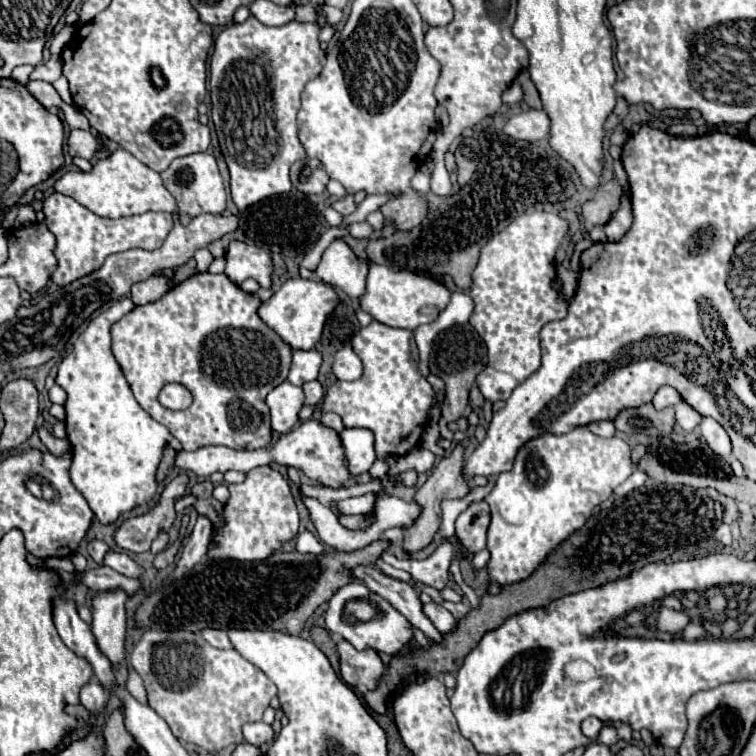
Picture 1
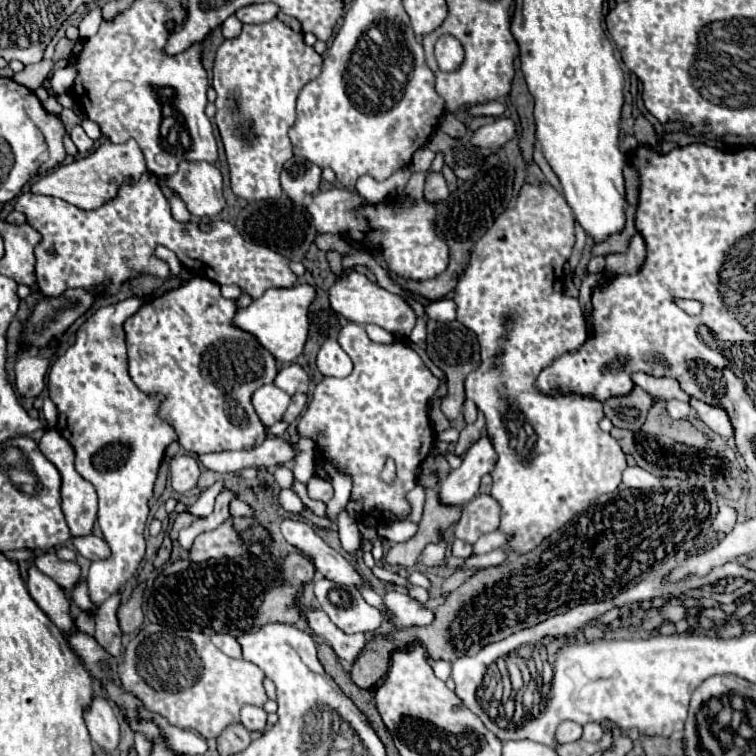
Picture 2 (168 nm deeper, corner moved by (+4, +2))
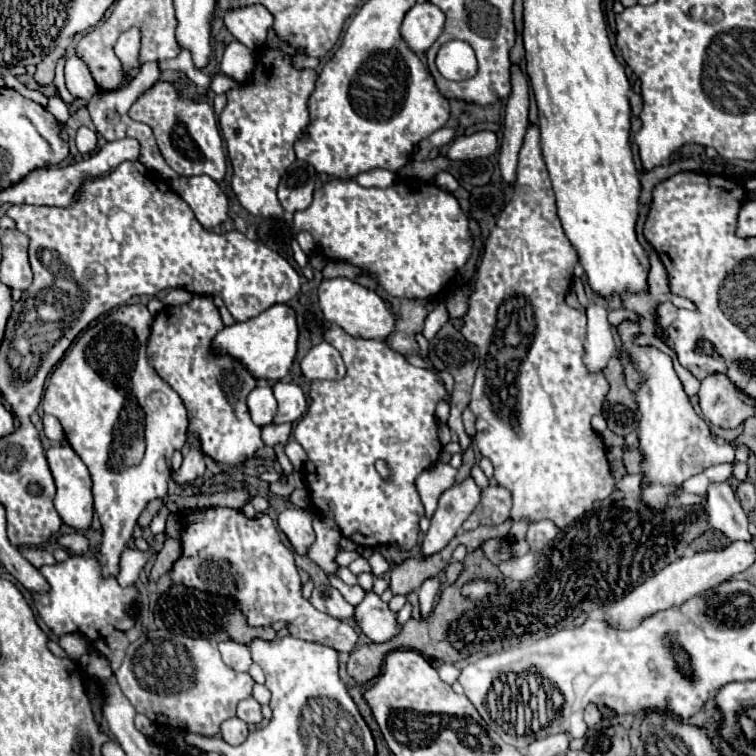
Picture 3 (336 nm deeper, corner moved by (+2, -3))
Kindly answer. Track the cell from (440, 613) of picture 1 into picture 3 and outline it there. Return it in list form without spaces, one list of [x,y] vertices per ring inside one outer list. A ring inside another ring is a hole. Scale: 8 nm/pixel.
[[[359,573],[359,585],[367,589],[365,599],[355,607],[355,621],[359,623],[361,631],[373,641],[373,643],[383,643],[387,639],[393,639],[395,635],[401,633],[401,625],[397,621],[397,613],[389,609],[385,601],[379,599],[371,591],[373,577],[365,579],[365,573]]]

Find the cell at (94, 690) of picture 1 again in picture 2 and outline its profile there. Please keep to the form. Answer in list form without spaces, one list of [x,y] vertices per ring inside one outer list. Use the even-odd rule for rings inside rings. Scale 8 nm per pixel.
[[[93,698],[91,708],[85,714],[85,722],[93,742],[105,754],[111,754],[119,744],[119,722],[105,698]]]

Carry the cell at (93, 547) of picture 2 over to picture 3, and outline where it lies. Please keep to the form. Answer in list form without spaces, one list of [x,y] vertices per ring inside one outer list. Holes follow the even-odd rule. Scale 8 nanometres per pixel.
[[[69,533],[59,539],[59,543],[71,553],[71,555],[85,555],[89,553],[89,539],[83,533]]]

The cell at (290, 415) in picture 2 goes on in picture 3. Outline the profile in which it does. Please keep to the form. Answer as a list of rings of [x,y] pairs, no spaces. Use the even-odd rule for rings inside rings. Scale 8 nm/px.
[[[281,423],[281,425],[265,425],[263,427],[263,441],[265,445],[273,447],[275,443],[287,443],[291,435],[293,425],[291,423]]]

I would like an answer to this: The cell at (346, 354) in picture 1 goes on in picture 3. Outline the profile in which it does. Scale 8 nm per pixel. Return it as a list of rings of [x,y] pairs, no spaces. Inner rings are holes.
[[[321,341],[305,355],[301,361],[301,371],[307,379],[343,379],[345,363],[333,345]]]

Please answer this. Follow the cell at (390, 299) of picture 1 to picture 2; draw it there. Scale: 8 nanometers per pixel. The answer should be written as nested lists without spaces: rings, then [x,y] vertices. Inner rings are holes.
[[[351,270],[343,278],[335,280],[335,284],[329,288],[329,304],[343,318],[357,322],[357,324],[377,324],[401,340],[409,338],[409,334],[417,322],[415,312],[409,308],[409,304],[401,296],[383,290],[379,284],[369,282],[365,274],[359,274],[355,270]]]

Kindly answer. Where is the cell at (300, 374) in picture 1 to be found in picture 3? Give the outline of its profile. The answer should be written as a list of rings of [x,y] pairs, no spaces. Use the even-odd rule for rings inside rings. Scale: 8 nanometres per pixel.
[[[277,381],[273,385],[273,393],[279,403],[275,423],[295,423],[307,411],[307,397],[299,385],[291,381]]]

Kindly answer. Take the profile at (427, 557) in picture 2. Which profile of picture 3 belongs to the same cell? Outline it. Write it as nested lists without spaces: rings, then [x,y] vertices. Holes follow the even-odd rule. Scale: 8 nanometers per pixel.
[[[429,577],[429,579],[423,581],[423,585],[419,589],[419,603],[421,603],[423,617],[427,617],[431,613],[433,603],[435,603],[435,597],[439,593],[439,585],[441,585],[439,577]]]

